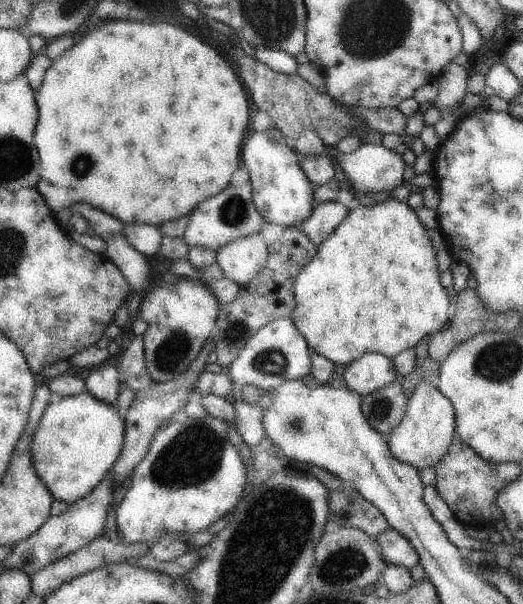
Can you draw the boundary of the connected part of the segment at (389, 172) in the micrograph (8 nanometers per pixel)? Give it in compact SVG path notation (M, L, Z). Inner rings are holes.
M362 145L359 150L355 150L355 152L351 154L341 154L335 147L327 148L324 146L324 154L327 154L335 163L339 164L343 169L344 178L344 186L348 188L351 192L361 192L361 194L377 194L378 191L390 191L387 194L392 193L394 189L401 185L404 180L403 174L405 172L405 168L407 165L405 164L400 153L397 153L394 150L388 150L382 145L374 146L374 145Z

